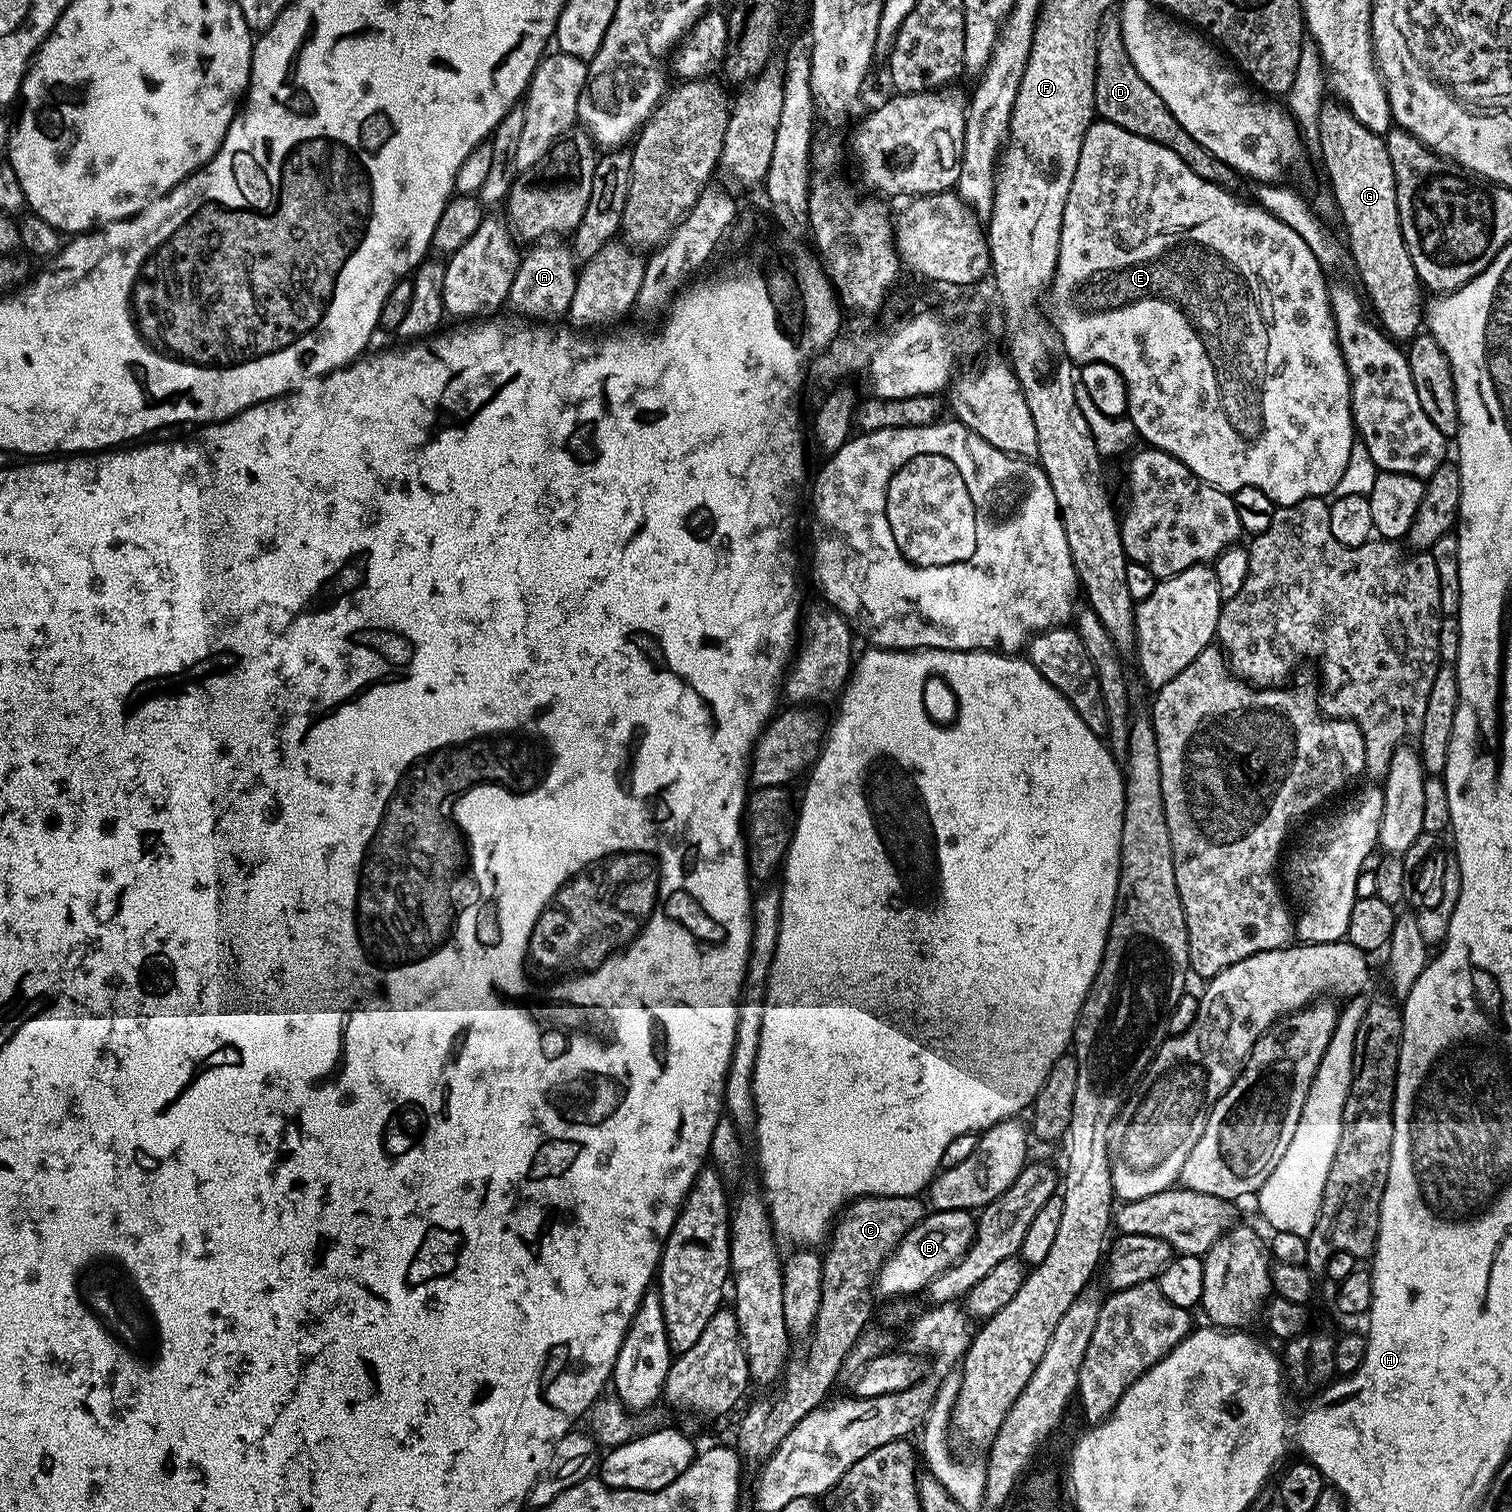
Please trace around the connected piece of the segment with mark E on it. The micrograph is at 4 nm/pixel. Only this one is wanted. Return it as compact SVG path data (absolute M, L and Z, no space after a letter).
M1097 119L1086 130L1086 138L1082 142L1082 150L1078 158L1078 170L1074 170L1074 182L1070 186L1070 194L1066 198L1066 210L1062 210L1058 260L1050 289L1053 316L1051 316L1051 319L1054 321L1057 334L1060 335L1060 341L1064 343L1064 352L1068 355L1069 360L1079 362L1081 365L1092 361L1108 363L1118 370L1122 378L1125 379L1126 390L1128 391L1126 416L1132 420L1139 439L1144 439L1143 443L1145 445L1161 448L1163 452L1169 452L1174 458L1183 462L1198 478L1202 478L1208 484L1212 484L1229 494L1235 494L1243 488L1257 488L1265 492L1277 506L1297 504L1311 496L1324 498L1334 492L1338 480L1342 478L1354 441L1352 385L1348 383L1348 371L1340 353L1340 344L1336 340L1336 323L1332 317L1332 307L1328 297L1330 284L1329 281L1324 281L1325 269L1321 268L1318 258L1314 258L1310 246L1306 246L1306 242L1302 242L1302 238L1298 238L1298 234L1294 234L1294 230L1290 230L1290 226L1286 226L1286 222L1274 218L1265 208L1261 208L1255 202L1247 204L1246 201L1239 200L1235 196L1236 194L1235 191L1218 186L1214 182L1206 182L1202 178L1198 178L1198 174L1194 174L1194 170L1190 170L1190 166L1186 166L1186 162L1182 162L1182 158L1178 158L1178 154L1174 154L1174 150L1166 150L1166 146L1158 146L1158 142L1150 142L1138 134L1130 134L1130 130L1122 130L1122 126L1112 124L1108 120Z

